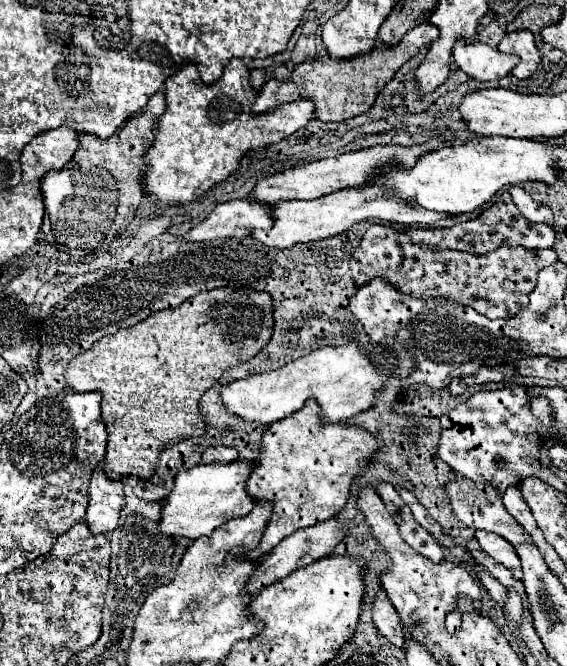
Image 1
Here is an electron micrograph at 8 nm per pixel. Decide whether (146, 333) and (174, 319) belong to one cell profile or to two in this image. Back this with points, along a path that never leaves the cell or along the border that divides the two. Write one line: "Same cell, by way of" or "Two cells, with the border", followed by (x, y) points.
Same cell, by way of (160, 324)

